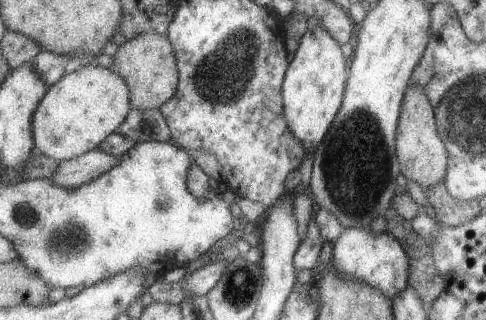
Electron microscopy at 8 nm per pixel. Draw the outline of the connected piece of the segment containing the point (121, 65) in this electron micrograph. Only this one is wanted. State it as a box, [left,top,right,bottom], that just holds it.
[112,30,179,109]

